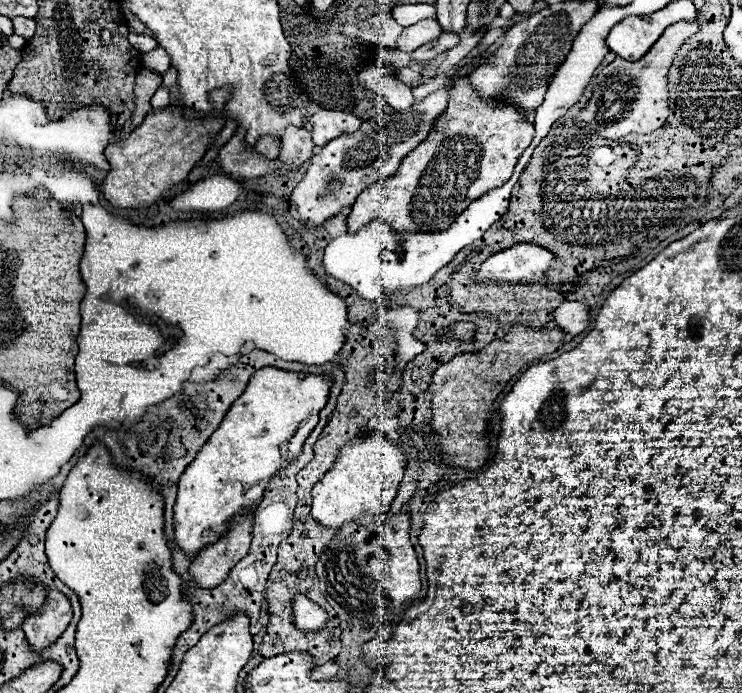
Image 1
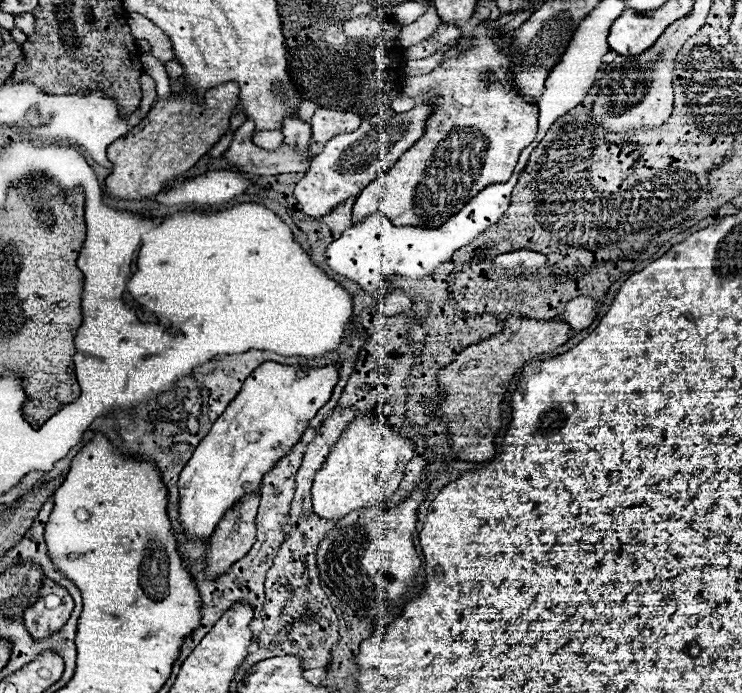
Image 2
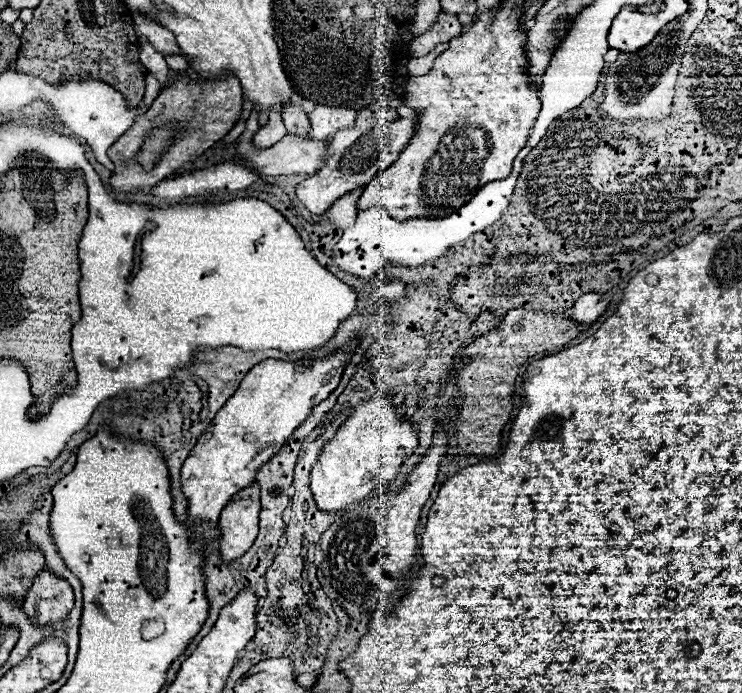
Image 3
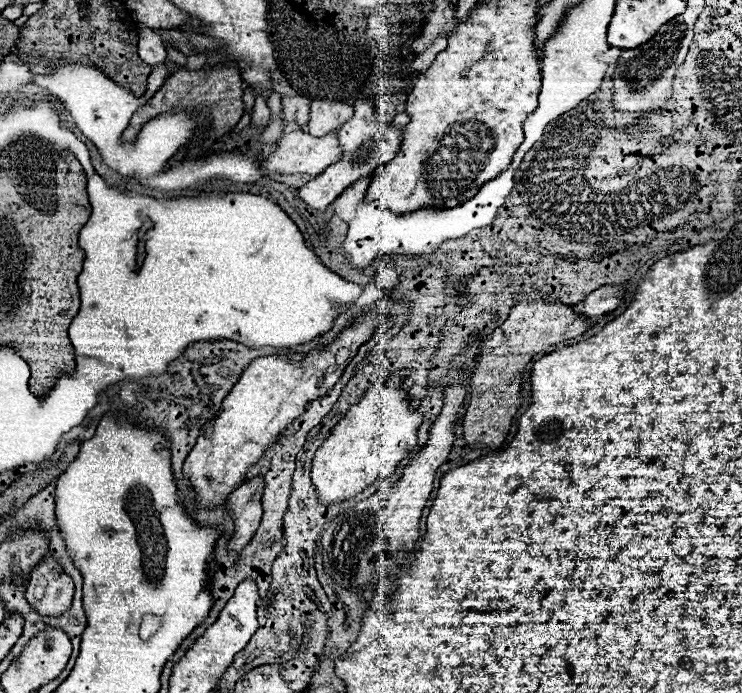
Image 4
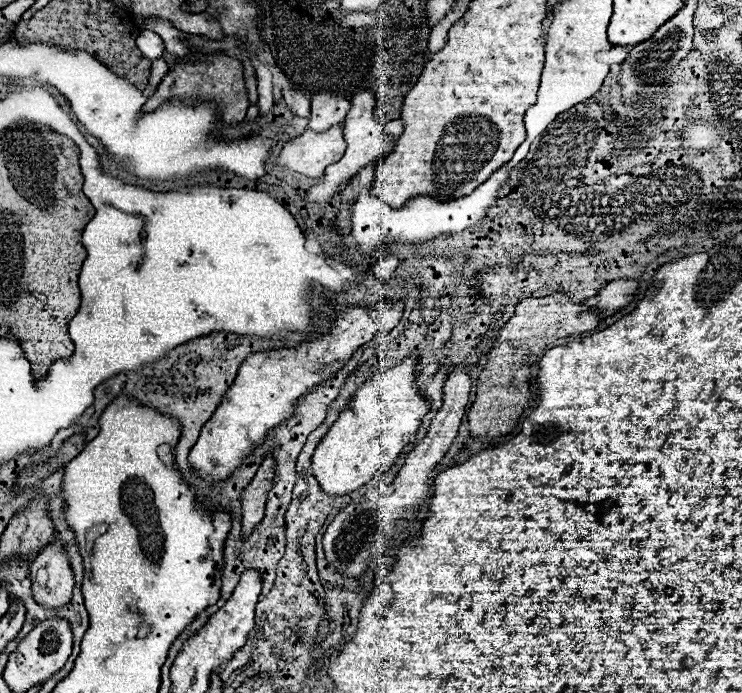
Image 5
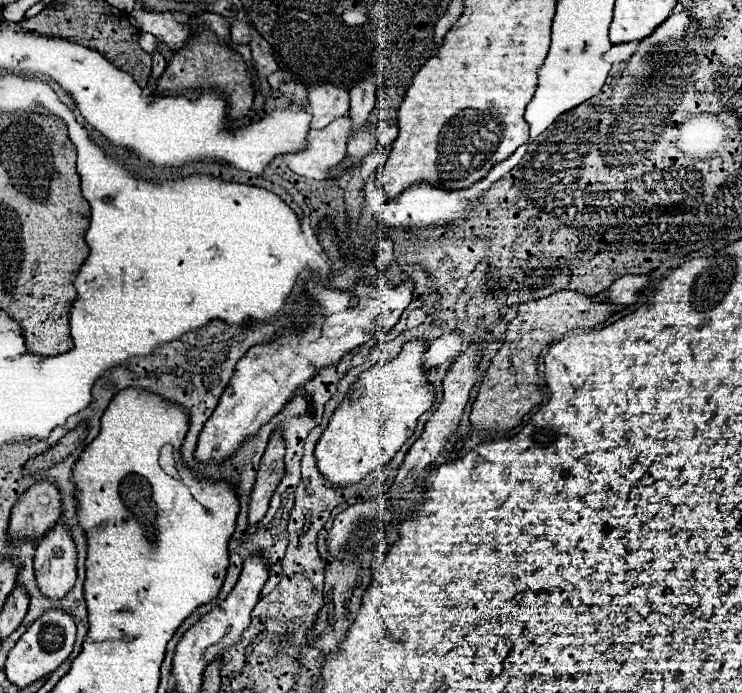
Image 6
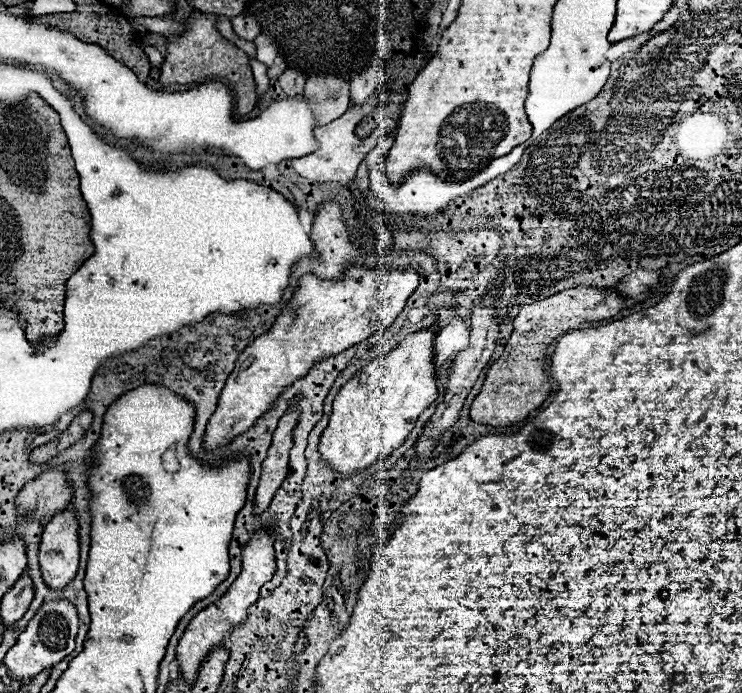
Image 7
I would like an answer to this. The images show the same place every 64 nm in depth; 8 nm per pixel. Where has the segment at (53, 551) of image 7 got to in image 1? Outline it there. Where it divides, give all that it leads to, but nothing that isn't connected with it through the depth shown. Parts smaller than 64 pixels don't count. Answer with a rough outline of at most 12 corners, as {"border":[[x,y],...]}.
{"border":[[48,590],[22,630],[34,650],[46,648],[72,618],[70,600]]}

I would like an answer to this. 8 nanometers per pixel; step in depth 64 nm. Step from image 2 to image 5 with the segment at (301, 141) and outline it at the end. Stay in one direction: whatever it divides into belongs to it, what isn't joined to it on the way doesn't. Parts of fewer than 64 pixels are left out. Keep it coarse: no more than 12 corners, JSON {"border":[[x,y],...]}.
{"border":[[284,90],[284,102],[298,116],[310,116],[300,90]]}

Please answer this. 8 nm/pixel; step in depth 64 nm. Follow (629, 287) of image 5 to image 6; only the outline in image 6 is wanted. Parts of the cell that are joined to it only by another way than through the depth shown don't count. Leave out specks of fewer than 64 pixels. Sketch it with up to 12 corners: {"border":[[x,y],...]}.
{"border":[[648,274],[622,276],[606,296],[616,306],[638,302],[640,290],[650,282]]}

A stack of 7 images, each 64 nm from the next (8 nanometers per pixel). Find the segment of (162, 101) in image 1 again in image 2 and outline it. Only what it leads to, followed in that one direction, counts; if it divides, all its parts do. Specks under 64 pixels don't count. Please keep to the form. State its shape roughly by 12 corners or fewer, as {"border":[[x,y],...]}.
{"border":[[152,52],[140,56],[144,70],[156,80],[158,98],[170,96],[164,64]]}

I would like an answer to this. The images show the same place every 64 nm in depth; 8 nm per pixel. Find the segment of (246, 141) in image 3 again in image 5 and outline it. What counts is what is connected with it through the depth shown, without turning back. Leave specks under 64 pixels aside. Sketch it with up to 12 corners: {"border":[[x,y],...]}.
{"border":[[342,124],[306,130],[283,146],[278,164],[322,178],[346,142]]}

